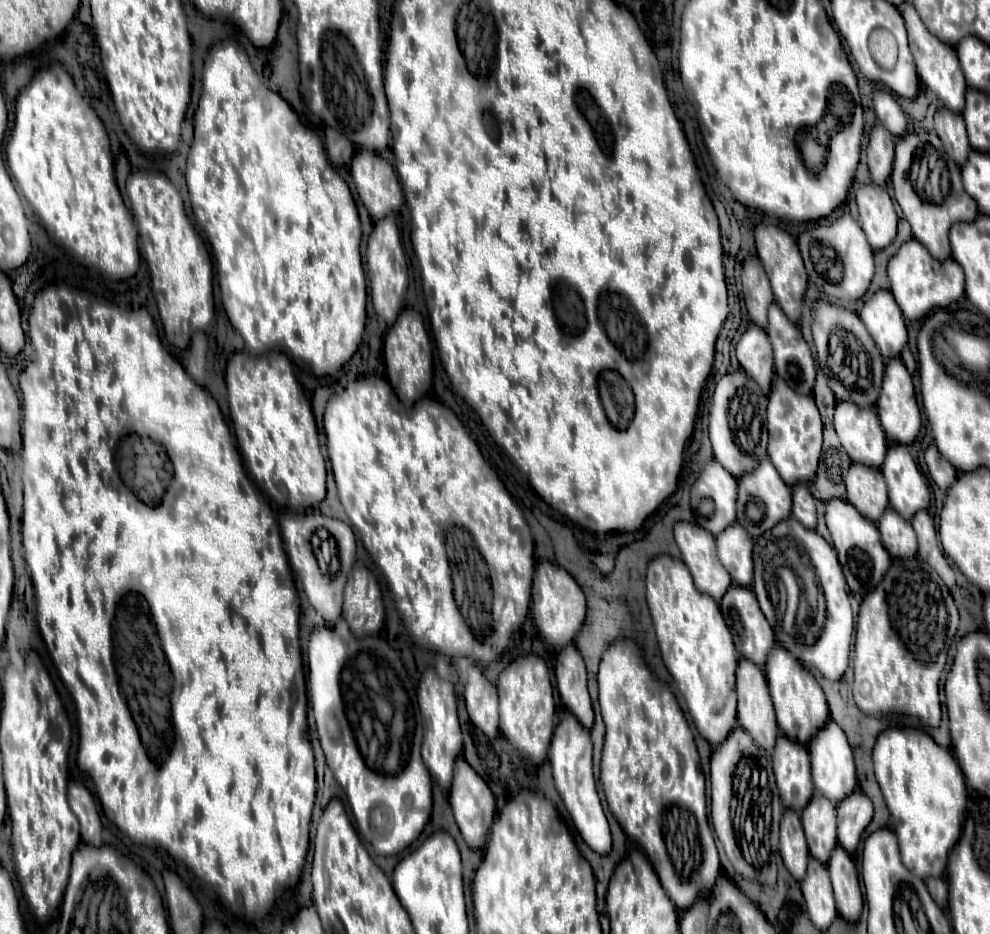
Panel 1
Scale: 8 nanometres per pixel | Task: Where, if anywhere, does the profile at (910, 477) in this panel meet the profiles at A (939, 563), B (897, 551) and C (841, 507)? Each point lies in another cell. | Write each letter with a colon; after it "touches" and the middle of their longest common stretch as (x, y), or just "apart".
A: touches (917, 512)
B: touches (899, 514)
C: apart

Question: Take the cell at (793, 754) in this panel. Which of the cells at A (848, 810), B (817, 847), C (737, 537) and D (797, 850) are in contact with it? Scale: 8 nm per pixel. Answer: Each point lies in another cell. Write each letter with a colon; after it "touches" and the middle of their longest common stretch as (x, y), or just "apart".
A: apart
B: touches (808, 803)
C: apart
D: touches (792, 811)

